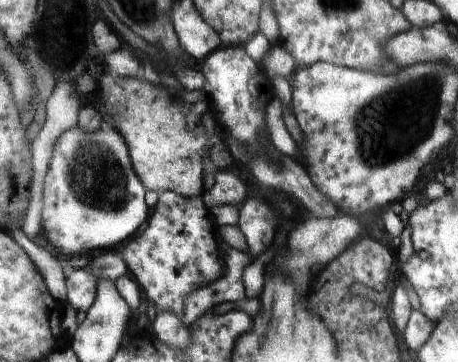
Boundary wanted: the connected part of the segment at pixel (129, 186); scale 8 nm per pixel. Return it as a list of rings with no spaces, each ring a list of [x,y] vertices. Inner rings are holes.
[[[108,125],[100,127],[98,131],[89,131],[84,127],[68,129],[54,147],[50,171],[44,181],[42,230],[49,247],[55,253],[66,255],[68,259],[84,255],[85,251],[91,249],[121,249],[138,237],[149,223],[152,209],[147,198],[148,193],[149,189],[135,169],[129,142],[120,131]]]

